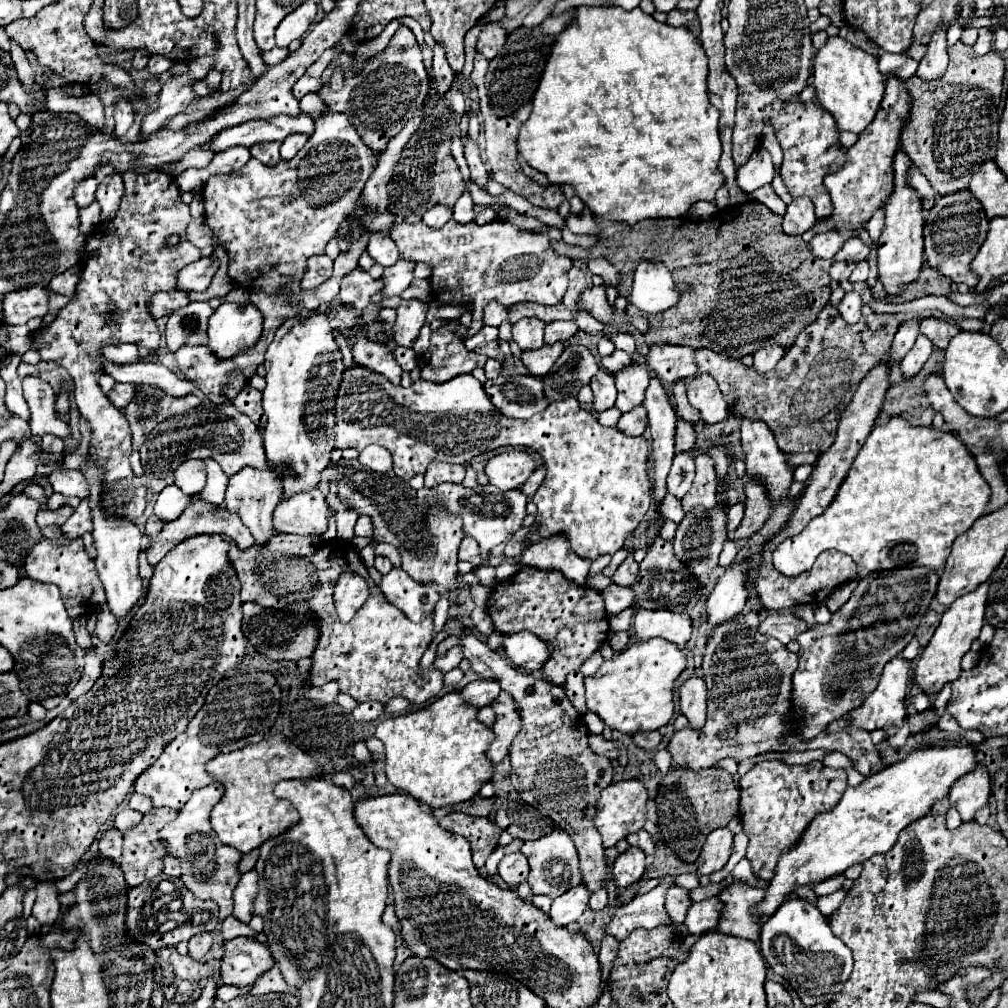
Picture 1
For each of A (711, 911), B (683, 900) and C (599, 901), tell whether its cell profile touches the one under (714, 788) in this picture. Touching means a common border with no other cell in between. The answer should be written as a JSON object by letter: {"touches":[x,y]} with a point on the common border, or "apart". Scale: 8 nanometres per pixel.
{"A":"apart","B":"apart","C":"apart"}

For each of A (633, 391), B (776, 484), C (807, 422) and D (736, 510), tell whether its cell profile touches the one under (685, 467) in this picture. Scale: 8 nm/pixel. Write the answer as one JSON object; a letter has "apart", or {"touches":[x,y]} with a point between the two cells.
{"A":"apart","B":"apart","C":"apart","D":"apart"}

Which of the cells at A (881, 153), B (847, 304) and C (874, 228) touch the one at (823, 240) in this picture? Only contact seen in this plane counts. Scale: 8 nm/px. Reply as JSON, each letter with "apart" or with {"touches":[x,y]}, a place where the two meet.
{"A":{"touches":[841,232]},"B":"apart","C":"apart"}

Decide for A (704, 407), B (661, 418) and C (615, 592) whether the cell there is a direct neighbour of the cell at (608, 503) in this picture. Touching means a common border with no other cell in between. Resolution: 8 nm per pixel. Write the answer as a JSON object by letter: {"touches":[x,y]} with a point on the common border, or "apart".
{"A":"apart","B":{"touches":[652,494]},"C":"apart"}

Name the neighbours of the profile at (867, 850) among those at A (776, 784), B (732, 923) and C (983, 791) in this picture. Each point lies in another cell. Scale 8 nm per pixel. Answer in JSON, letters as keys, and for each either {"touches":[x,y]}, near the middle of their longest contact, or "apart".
{"A":{"touches":[805,831]},"B":{"touches":[758,904]},"C":{"touches":[961,776]}}

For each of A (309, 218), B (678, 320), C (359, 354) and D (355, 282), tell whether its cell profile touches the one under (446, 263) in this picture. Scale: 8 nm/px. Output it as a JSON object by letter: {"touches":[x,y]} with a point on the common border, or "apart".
{"A":"apart","B":{"touches":[537,234]},"C":"apart","D":"apart"}

